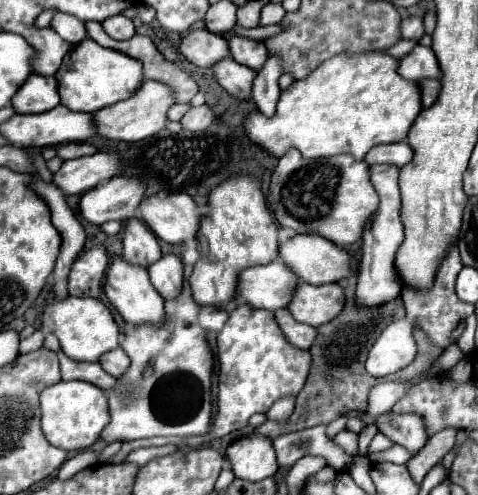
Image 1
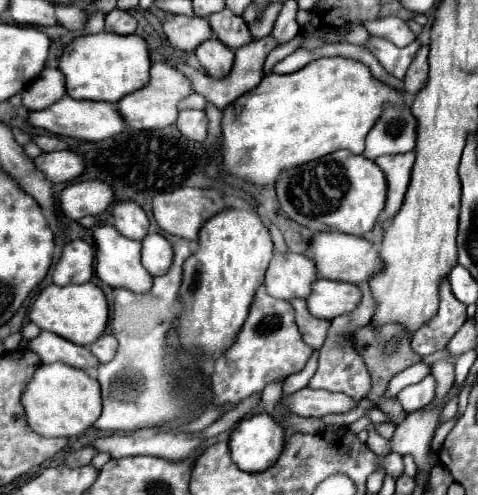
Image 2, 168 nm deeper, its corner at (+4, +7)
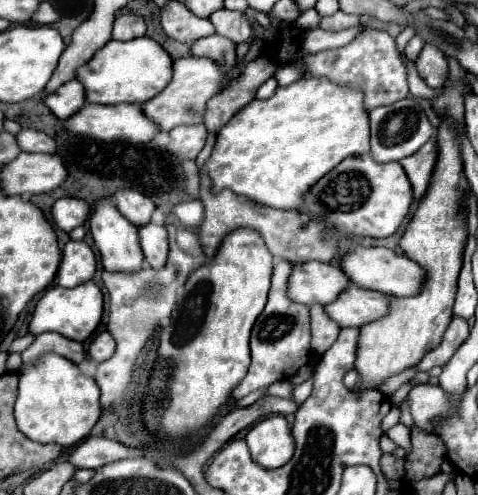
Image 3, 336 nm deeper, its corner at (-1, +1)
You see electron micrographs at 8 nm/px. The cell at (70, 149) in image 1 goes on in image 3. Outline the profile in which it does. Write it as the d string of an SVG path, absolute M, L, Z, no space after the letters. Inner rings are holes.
M21 130L17 134L17 144L21 146L23 152L45 152L45 154L57 152L55 140L45 132L37 132L37 130Z

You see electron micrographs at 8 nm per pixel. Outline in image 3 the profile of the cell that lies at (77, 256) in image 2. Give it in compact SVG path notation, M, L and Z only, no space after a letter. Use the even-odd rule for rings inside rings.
M69 240L63 248L63 260L57 272L57 284L63 288L75 288L89 282L95 274L95 254L85 242Z

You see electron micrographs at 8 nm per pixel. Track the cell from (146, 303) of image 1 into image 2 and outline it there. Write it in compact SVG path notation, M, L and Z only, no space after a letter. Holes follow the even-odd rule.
M112 224L94 226L94 244L96 244L96 274L98 278L112 288L130 288L132 292L148 292L152 276L140 264L140 242L122 236Z

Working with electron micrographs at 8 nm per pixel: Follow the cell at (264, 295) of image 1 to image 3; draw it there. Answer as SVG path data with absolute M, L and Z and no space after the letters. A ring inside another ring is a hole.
M303 262L293 266L287 280L287 294L293 302L313 306L329 304L341 290L349 286L347 276L335 264L325 262Z

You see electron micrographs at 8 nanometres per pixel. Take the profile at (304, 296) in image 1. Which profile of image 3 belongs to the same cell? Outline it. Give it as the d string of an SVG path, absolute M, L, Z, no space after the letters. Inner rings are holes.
M351 284L339 298L325 306L327 316L337 322L341 328L345 326L365 326L373 320L379 320L387 314L389 304L387 296L373 290L363 290Z

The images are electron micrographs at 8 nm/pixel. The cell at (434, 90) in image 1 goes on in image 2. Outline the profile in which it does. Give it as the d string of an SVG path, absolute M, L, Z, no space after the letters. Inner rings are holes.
M428 44L420 46L420 50L416 52L408 72L406 72L406 78L404 78L404 86L406 86L406 92L410 92L412 96L416 92L420 92L422 86L426 86L426 80L428 80Z

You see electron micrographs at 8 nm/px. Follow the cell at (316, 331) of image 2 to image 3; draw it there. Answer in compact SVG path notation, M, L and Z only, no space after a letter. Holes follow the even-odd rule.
M321 304L311 306L311 350L323 354L337 340L339 330L341 328L331 322Z

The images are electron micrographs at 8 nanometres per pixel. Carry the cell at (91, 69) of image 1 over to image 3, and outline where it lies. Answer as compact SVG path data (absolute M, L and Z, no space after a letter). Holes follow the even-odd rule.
M135 38L129 42L109 40L103 48L99 48L91 62L85 62L75 72L75 78L85 88L87 102L95 104L113 104L113 102L127 102L127 104L143 104L159 94L171 80L171 56L151 38Z

